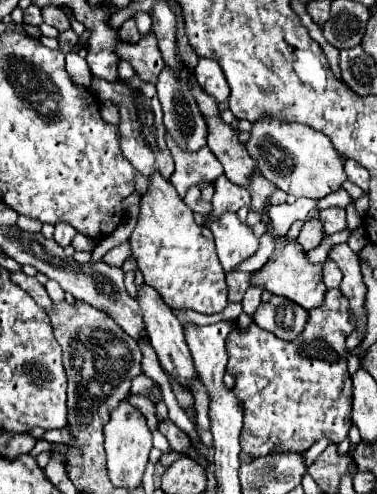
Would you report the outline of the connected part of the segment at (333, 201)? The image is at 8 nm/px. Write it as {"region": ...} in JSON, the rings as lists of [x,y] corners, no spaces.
{"region":[[[338,189],[336,193],[332,193],[330,197],[324,197],[320,199],[318,203],[318,209],[326,209],[326,207],[348,207],[352,203],[352,197],[348,191],[344,189]]]}

